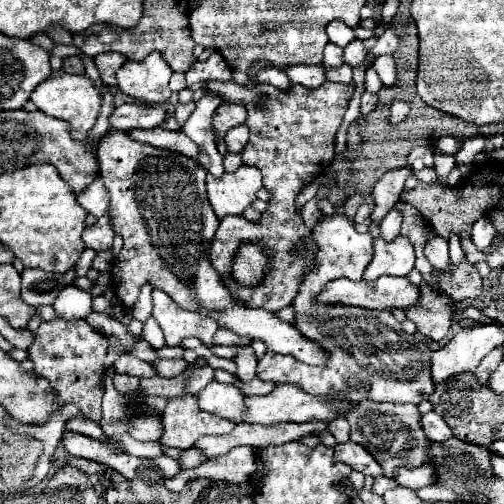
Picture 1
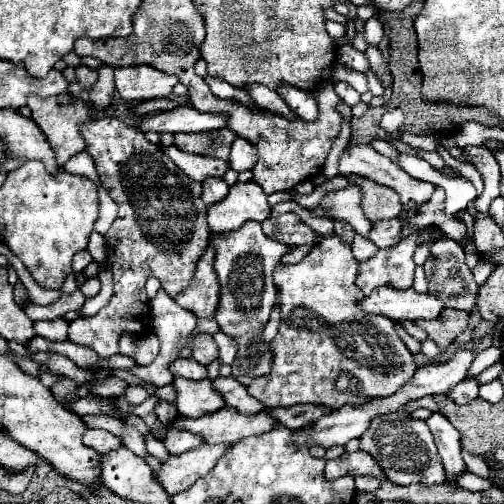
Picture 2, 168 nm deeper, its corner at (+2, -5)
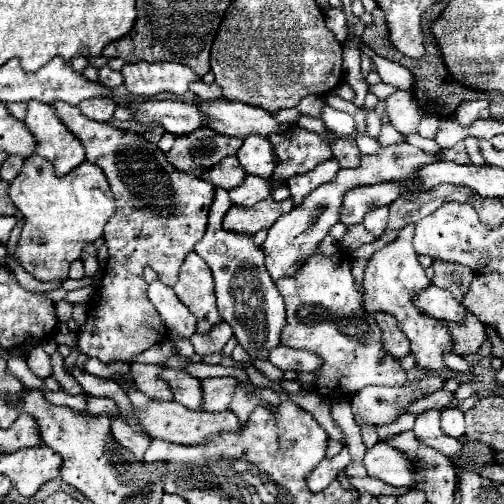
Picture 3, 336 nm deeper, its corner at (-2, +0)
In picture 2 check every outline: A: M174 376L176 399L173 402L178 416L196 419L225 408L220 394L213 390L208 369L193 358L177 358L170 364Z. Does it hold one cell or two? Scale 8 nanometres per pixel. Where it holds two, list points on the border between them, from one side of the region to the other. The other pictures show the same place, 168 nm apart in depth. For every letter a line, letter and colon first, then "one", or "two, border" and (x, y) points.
A: two, border (174, 376), (177, 374), (196, 380), (208, 379)

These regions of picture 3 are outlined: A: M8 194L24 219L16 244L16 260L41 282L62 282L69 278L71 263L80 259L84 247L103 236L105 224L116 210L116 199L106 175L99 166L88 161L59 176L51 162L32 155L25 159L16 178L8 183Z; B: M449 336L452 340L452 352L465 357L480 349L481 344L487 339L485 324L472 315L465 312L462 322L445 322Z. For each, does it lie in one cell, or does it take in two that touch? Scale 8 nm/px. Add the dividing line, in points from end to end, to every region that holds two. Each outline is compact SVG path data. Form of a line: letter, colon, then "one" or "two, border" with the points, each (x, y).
A: one
B: one

